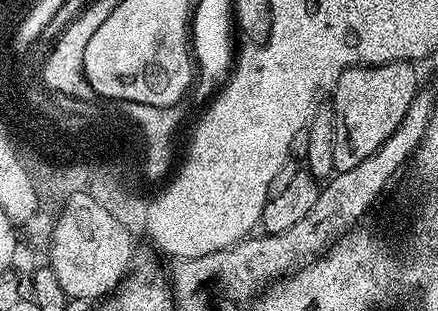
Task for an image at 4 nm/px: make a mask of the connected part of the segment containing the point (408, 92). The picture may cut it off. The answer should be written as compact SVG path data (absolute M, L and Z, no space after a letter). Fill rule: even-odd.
M395 61L389 65L357 65L354 69L342 71L334 86L336 93L336 105L334 104L334 120L336 123L336 134L334 135L334 167L337 173L350 171L350 167L358 167L362 159L374 155L394 130L398 123L402 123L406 111L410 111L410 103L414 99L418 82L416 82L415 64L406 61Z

